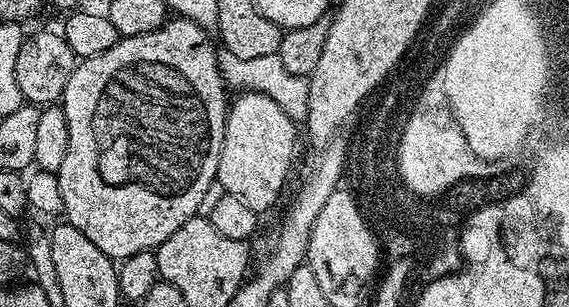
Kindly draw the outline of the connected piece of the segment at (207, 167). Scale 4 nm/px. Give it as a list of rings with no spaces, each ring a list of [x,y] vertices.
[[[171,17],[153,33],[120,38],[118,43],[105,49],[105,53],[97,53],[82,60],[69,77],[69,85],[65,85],[61,100],[65,121],[69,121],[69,149],[65,149],[65,162],[57,173],[64,202],[62,214],[66,222],[81,229],[81,233],[85,233],[85,237],[89,237],[89,241],[93,241],[93,245],[97,245],[97,249],[101,249],[101,253],[105,253],[113,261],[122,261],[142,251],[157,249],[165,240],[173,237],[173,233],[177,233],[177,229],[181,229],[185,221],[200,214],[201,201],[219,173],[229,110],[229,95],[225,90],[222,73],[219,71],[218,57],[219,51],[212,36],[207,34],[201,25],[182,17]]]

